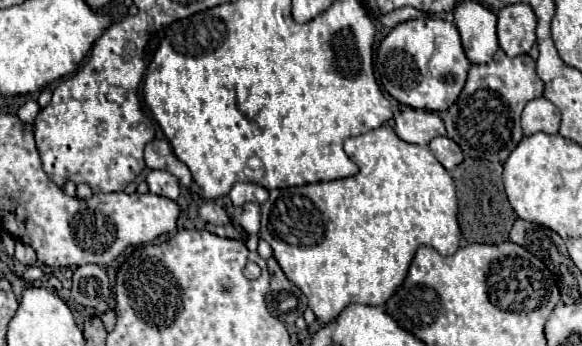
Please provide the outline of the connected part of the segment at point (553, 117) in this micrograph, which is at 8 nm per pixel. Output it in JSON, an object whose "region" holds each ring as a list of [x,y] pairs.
{"region":[[[545,97],[529,101],[521,113],[521,127],[527,137],[537,131],[557,133],[559,121],[561,121],[559,109],[551,101],[547,101]]]}

